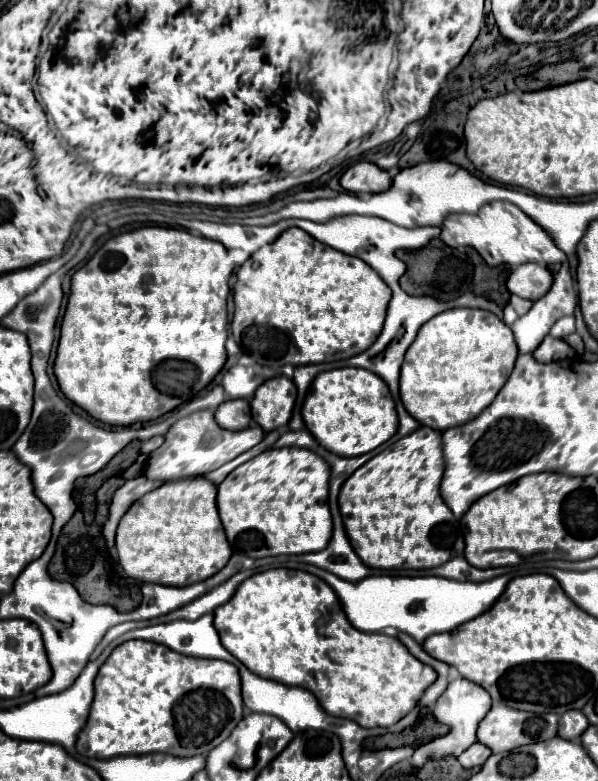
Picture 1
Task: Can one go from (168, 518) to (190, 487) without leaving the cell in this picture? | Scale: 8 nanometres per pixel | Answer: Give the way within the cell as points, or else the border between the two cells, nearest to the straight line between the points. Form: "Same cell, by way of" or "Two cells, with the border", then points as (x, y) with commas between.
Same cell, by way of (170, 519)

